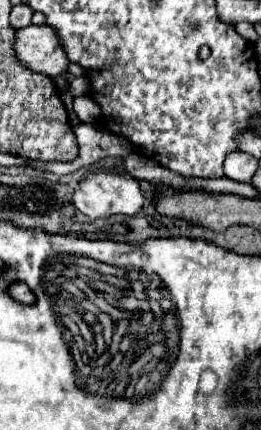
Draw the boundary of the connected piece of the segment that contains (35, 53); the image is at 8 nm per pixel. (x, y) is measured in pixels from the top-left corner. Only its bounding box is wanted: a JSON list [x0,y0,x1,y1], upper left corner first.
[16,25,70,77]

